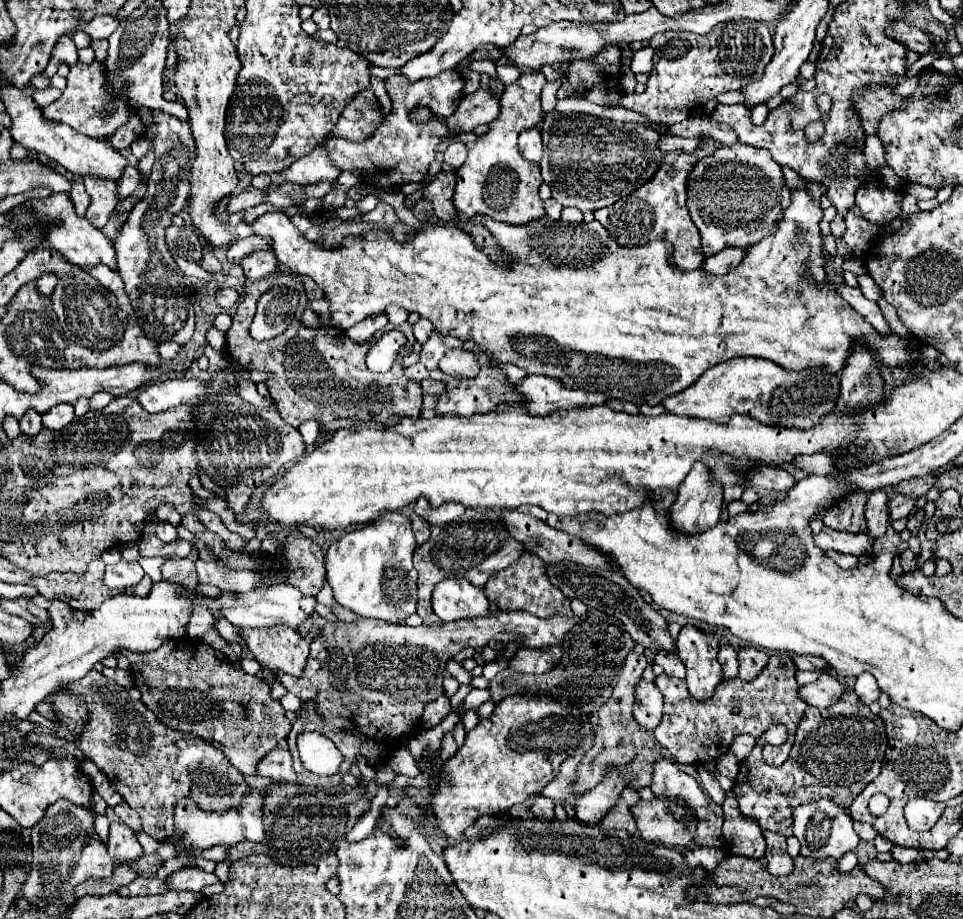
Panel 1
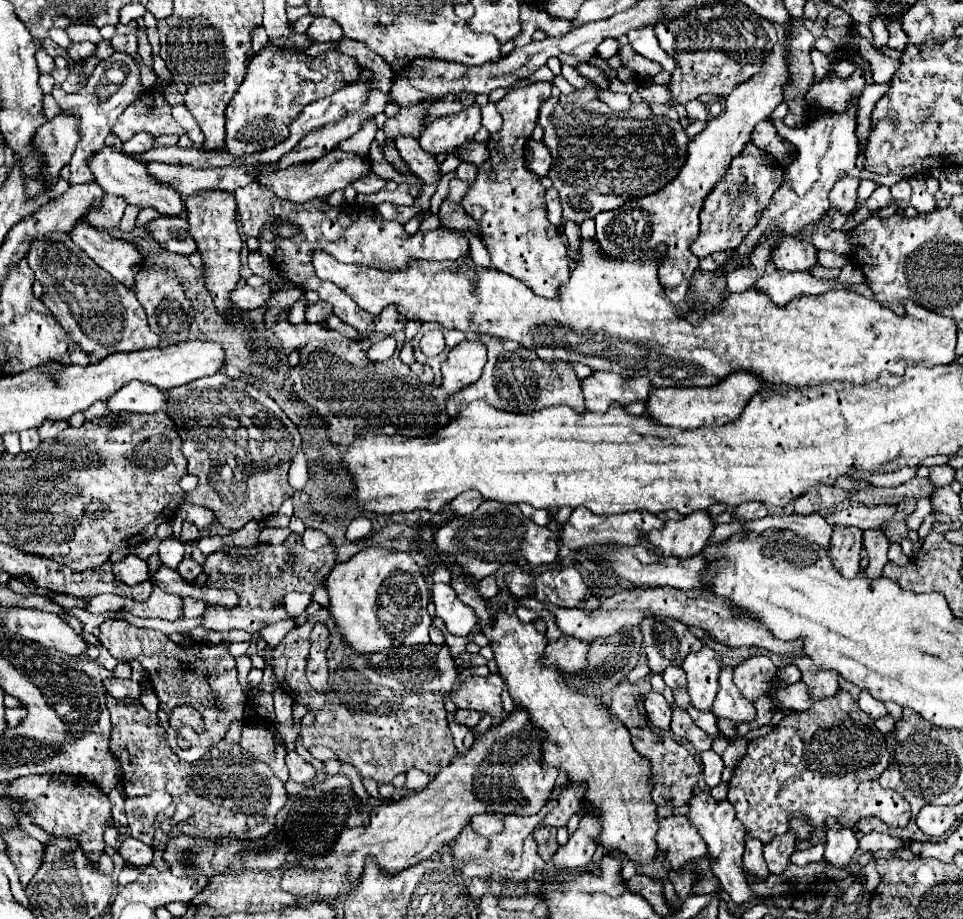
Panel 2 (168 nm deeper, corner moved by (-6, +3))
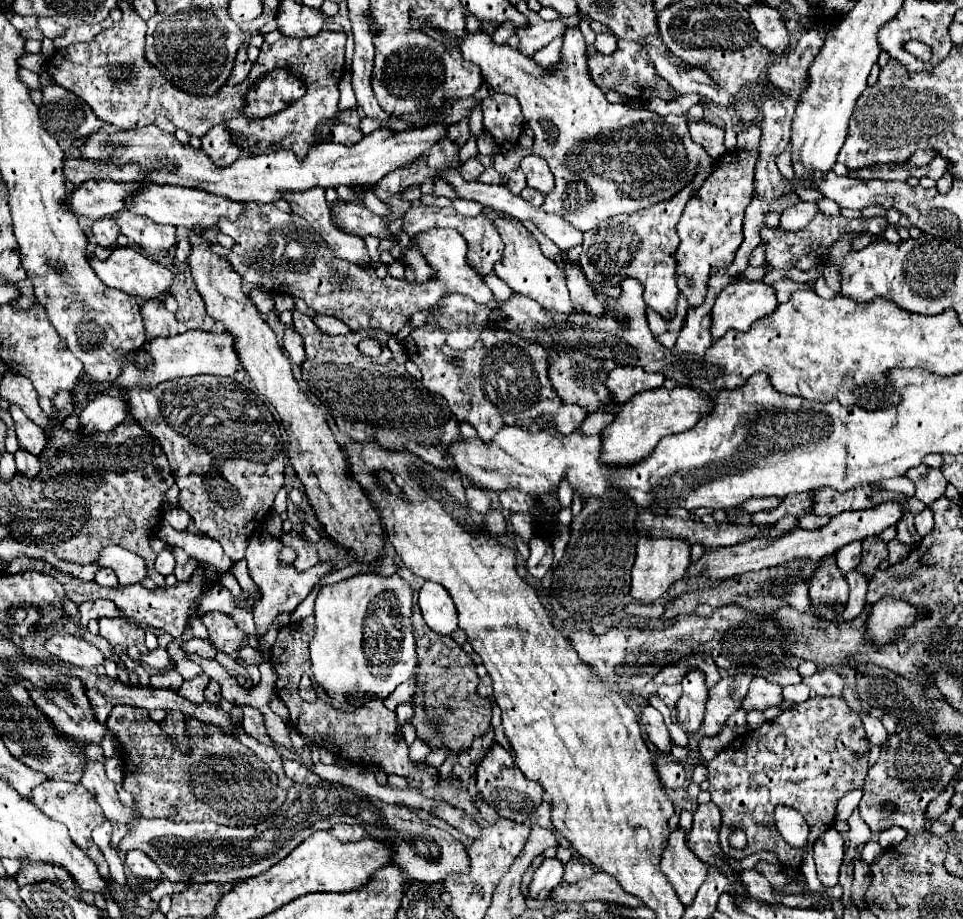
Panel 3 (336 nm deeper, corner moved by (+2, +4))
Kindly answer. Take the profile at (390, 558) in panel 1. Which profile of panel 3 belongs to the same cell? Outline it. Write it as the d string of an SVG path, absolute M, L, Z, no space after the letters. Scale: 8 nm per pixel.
M359 573L359 575L353 575L349 579L343 579L335 585L323 585L317 593L317 599L315 599L315 637L311 639L311 665L313 665L313 675L315 675L315 681L321 689L325 689L329 693L329 697L333 699L333 705L339 707L339 709L347 709L347 711L353 711L361 699L357 697L389 697L397 685L401 685L403 681L407 681L409 677L415 675L415 669L417 669L417 655L415 655L415 633L413 633L413 625L411 625L411 613L413 613L413 587L399 575L373 575L373 573Z

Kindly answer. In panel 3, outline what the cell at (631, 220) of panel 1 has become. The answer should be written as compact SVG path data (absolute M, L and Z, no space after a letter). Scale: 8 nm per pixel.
M685 185L671 199L655 203L637 213L621 213L605 219L595 231L583 233L583 253L579 257L581 267L595 289L595 281L603 281L603 273L617 273L615 279L625 279L627 275L637 277L645 285L643 299L649 307L661 313L665 319L675 315L677 305L677 259L675 251L679 245L679 237L675 233L675 225L693 197L693 185Z

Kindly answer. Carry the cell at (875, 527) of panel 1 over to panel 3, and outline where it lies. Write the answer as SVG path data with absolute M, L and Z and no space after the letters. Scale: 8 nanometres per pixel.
M849 571L847 575L847 583L849 583L849 601L847 601L847 609L843 613L843 619L855 619L863 607L865 607L865 593L867 593L867 575L857 571Z

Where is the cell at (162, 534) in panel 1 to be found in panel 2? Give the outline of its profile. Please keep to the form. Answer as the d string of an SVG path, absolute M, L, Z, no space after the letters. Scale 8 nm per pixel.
M173 536L159 544L159 558L169 568L177 568L179 566L179 562L183 560L183 552L185 552L183 544L179 540L175 540Z

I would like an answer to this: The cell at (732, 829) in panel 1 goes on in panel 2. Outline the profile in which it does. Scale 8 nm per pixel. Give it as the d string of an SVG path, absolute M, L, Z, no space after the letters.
M755 838L745 840L745 852L743 852L743 870L749 876L755 876L759 880L765 880L769 876L765 860L763 860L763 844Z

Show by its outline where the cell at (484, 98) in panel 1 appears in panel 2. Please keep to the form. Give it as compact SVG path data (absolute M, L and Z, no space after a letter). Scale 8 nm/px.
M473 104L467 110L461 110L459 114L445 116L435 120L419 138L419 144L425 152L437 156L437 154L455 154L459 156L457 148L463 148L467 140L473 140L477 130L481 128L481 110L477 104Z

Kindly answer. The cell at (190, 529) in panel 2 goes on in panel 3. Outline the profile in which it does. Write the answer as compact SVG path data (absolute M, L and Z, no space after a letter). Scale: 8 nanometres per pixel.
M173 507L173 509L165 511L165 521L167 521L171 527L175 527L177 531L185 531L187 525L189 525L189 521L191 521L191 517L189 517L187 511L183 511L183 509L179 509L179 507Z

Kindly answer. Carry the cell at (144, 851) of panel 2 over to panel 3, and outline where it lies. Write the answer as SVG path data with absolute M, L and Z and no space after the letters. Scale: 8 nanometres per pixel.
M127 851L125 855L125 865L133 871L135 877L145 879L145 881L157 881L163 879L159 867L143 853L143 851Z

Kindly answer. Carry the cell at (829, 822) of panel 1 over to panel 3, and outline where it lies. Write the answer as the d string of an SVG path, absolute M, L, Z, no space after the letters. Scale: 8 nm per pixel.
M829 827L827 831L823 831L815 841L813 857L817 865L817 875L825 887L837 885L843 853L845 853L845 841L835 827Z

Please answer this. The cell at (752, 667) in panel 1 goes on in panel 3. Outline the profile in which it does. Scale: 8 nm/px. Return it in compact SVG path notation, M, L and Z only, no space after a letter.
M751 673L723 677L715 687L709 689L709 701L707 701L707 711L703 719L705 735L713 737L723 729L727 717L741 707L741 701L745 699L753 677L755 675Z

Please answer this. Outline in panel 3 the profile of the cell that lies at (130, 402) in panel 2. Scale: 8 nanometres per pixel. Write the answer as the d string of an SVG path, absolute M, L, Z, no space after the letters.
M101 393L95 399L87 401L79 415L79 425L85 433L105 433L123 423L129 415L127 399L117 393Z

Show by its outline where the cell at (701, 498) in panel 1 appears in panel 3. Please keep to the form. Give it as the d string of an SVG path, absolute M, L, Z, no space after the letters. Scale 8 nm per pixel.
M639 537L637 541L637 559L631 575L631 597L639 603L657 601L673 581L683 577L683 571L691 563L691 543L687 539L667 539L667 537Z

